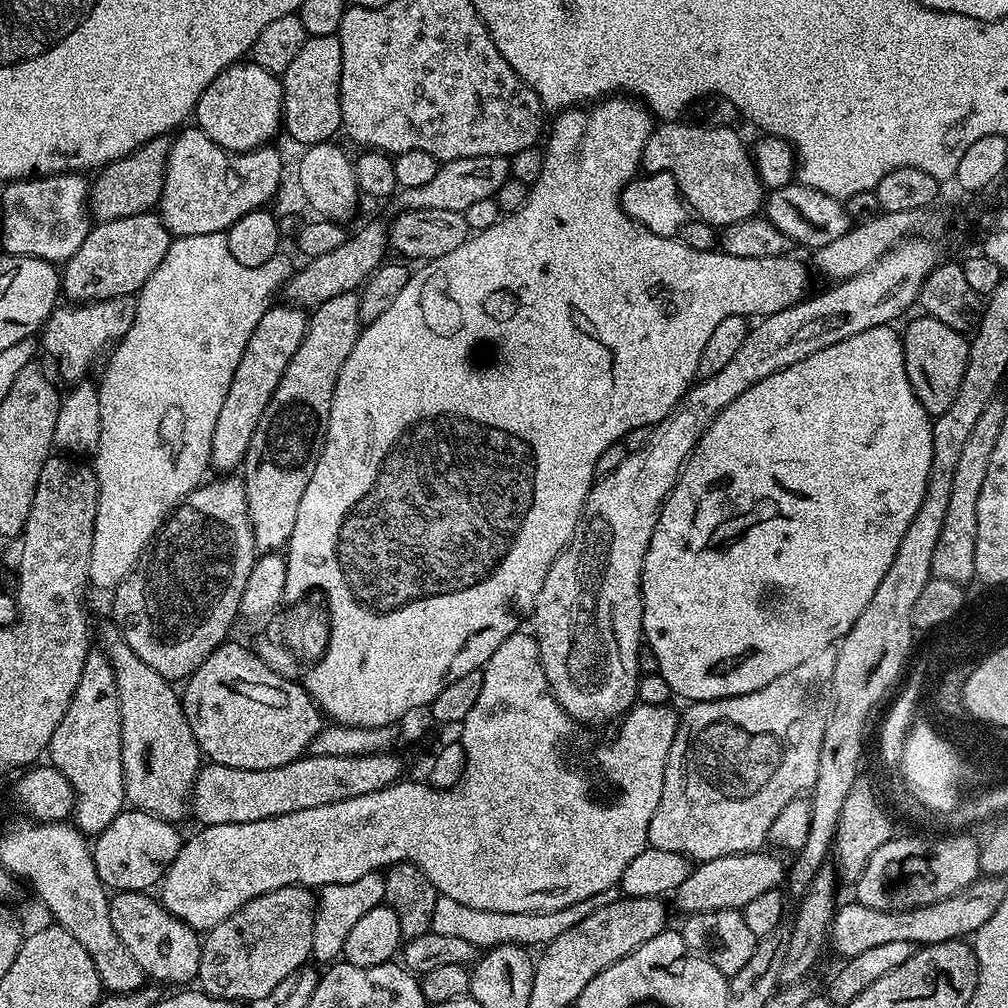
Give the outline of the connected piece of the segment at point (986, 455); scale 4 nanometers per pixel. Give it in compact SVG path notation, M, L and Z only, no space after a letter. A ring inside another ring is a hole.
M1003 399L991 400L982 410L966 446L958 467L954 469L954 486L950 493L950 510L946 510L946 522L942 522L942 534L938 534L938 546L934 546L932 574L937 580L967 585L968 579L976 576L974 566L974 546L978 538L978 494L982 494L982 482L986 479L986 470L990 466L990 454L994 454L994 442L998 442L998 433L1002 431L1002 422L1006 419Z

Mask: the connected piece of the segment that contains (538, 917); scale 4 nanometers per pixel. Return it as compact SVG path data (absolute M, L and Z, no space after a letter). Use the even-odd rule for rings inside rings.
M615 891L594 894L594 898L586 898L582 902L574 902L574 906L566 906L562 910L549 912L531 912L530 914L502 914L494 910L474 910L470 906L462 906L462 902L454 902L454 898L437 895L434 902L434 918L431 931L447 934L453 938L462 938L470 942L477 950L496 948L499 944L518 944L521 946L543 946L554 942L558 934L566 934L573 926L578 926L582 918L594 914L602 906L617 900Z

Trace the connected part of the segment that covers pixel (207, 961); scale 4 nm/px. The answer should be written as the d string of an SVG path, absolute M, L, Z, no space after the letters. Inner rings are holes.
M292 885L254 898L246 906L230 914L230 918L226 918L218 926L207 929L200 946L199 991L233 1002L255 1002L266 998L266 994L270 994L270 990L274 990L274 986L278 986L282 978L290 978L290 974L309 963L317 903L317 897L309 889Z

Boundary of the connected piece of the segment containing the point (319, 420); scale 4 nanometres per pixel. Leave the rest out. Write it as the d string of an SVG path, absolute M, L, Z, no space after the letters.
M347 292L311 309L302 346L294 350L290 366L286 366L278 386L274 386L274 394L270 394L270 402L266 402L266 410L262 410L262 418L258 418L258 430L250 438L250 450L246 450L242 465L246 506L257 553L280 552L294 534L298 505L302 494L306 494L306 486L310 486L314 466L324 448L334 386L342 362L350 358L350 350L354 350L354 342L360 336L359 305L359 295Z

